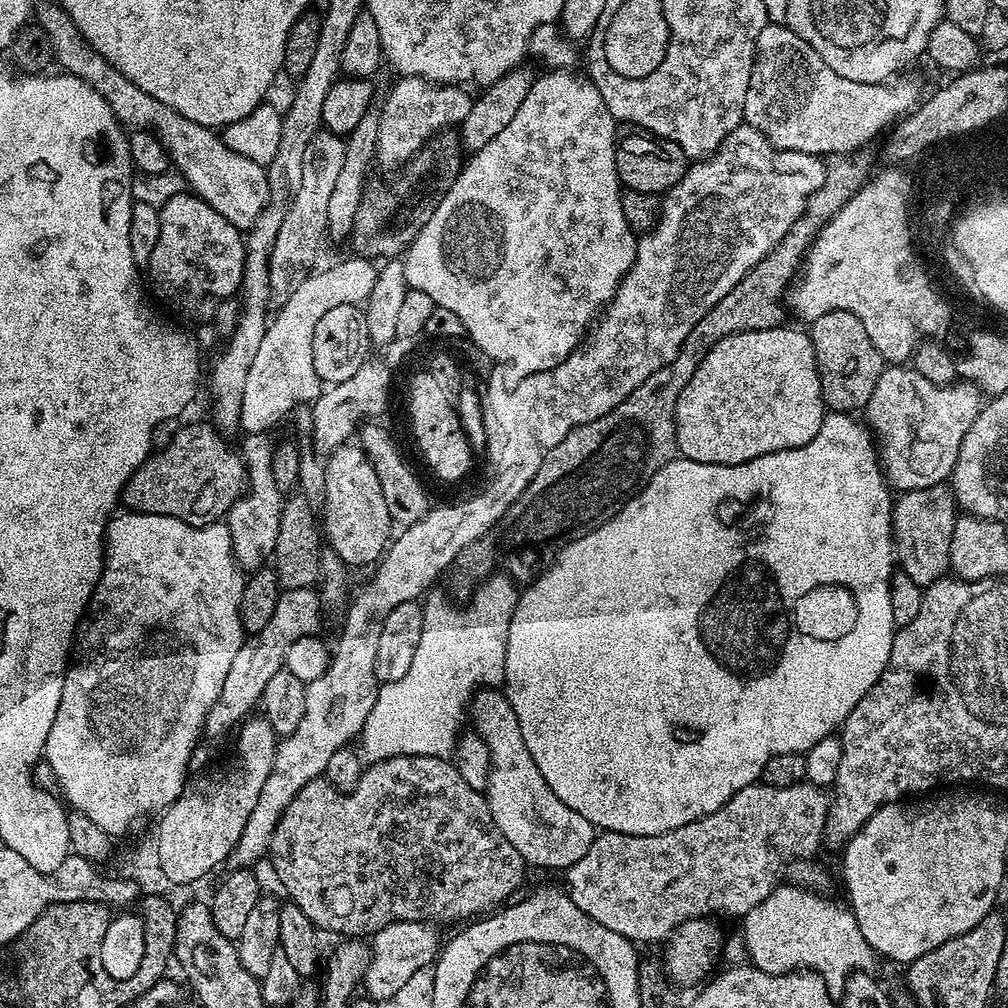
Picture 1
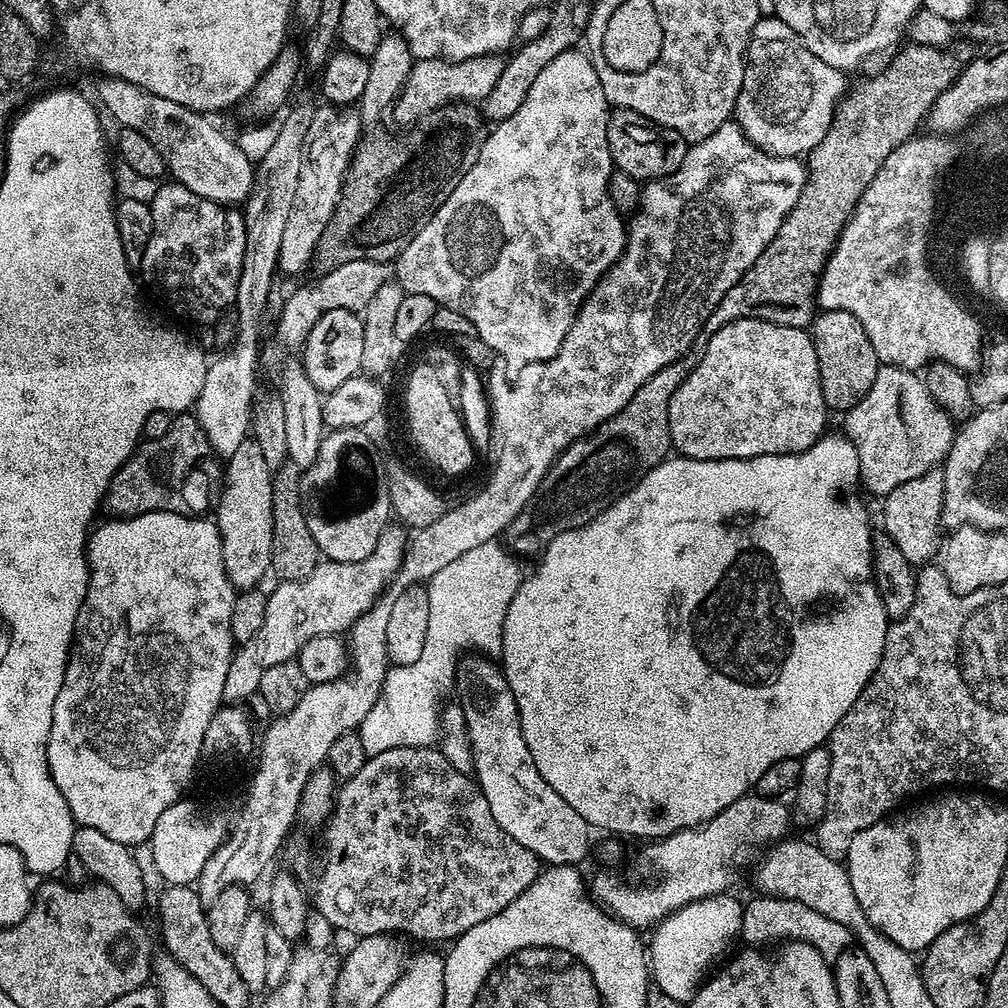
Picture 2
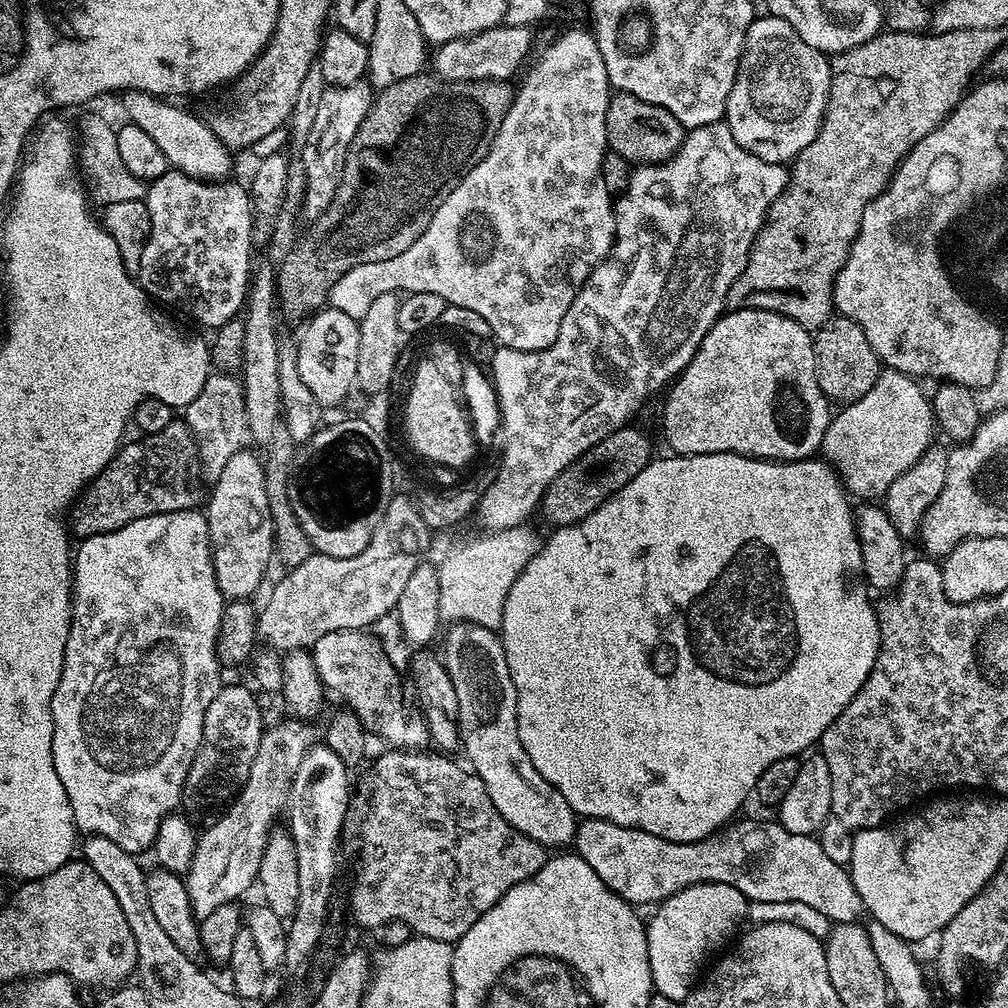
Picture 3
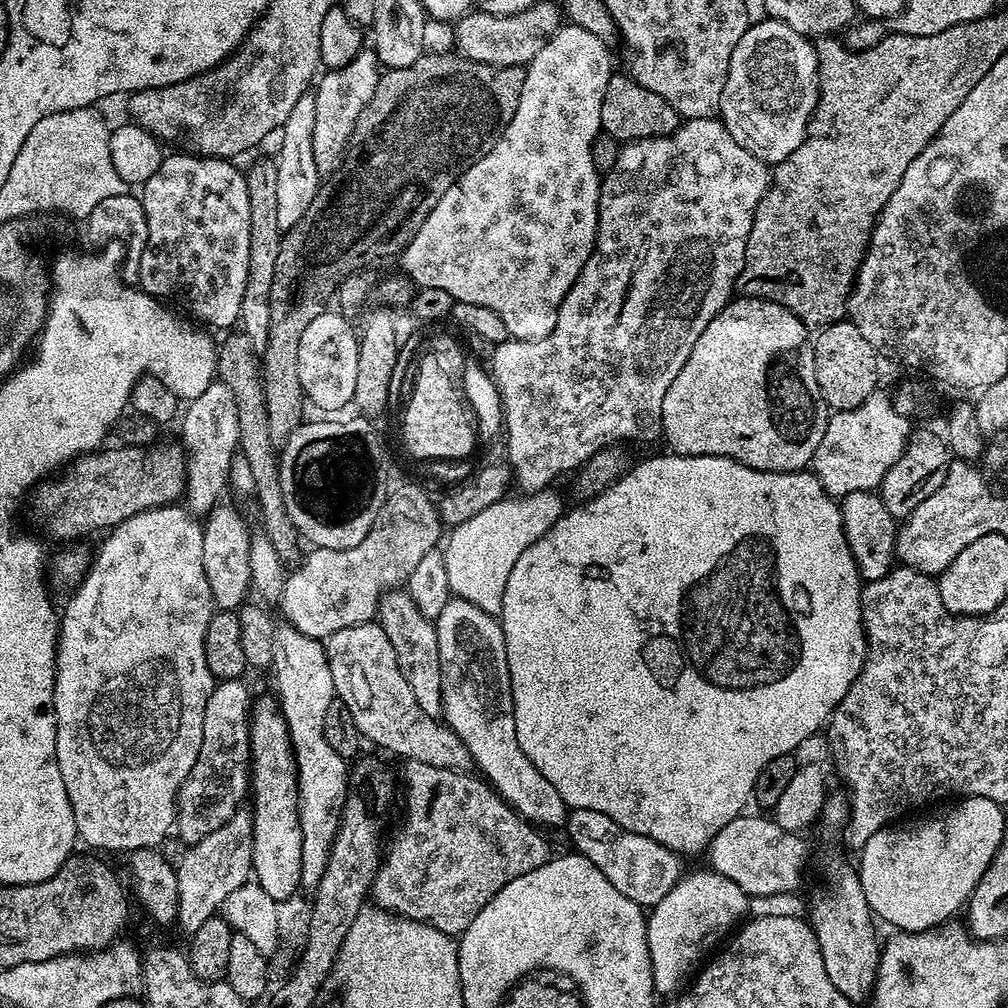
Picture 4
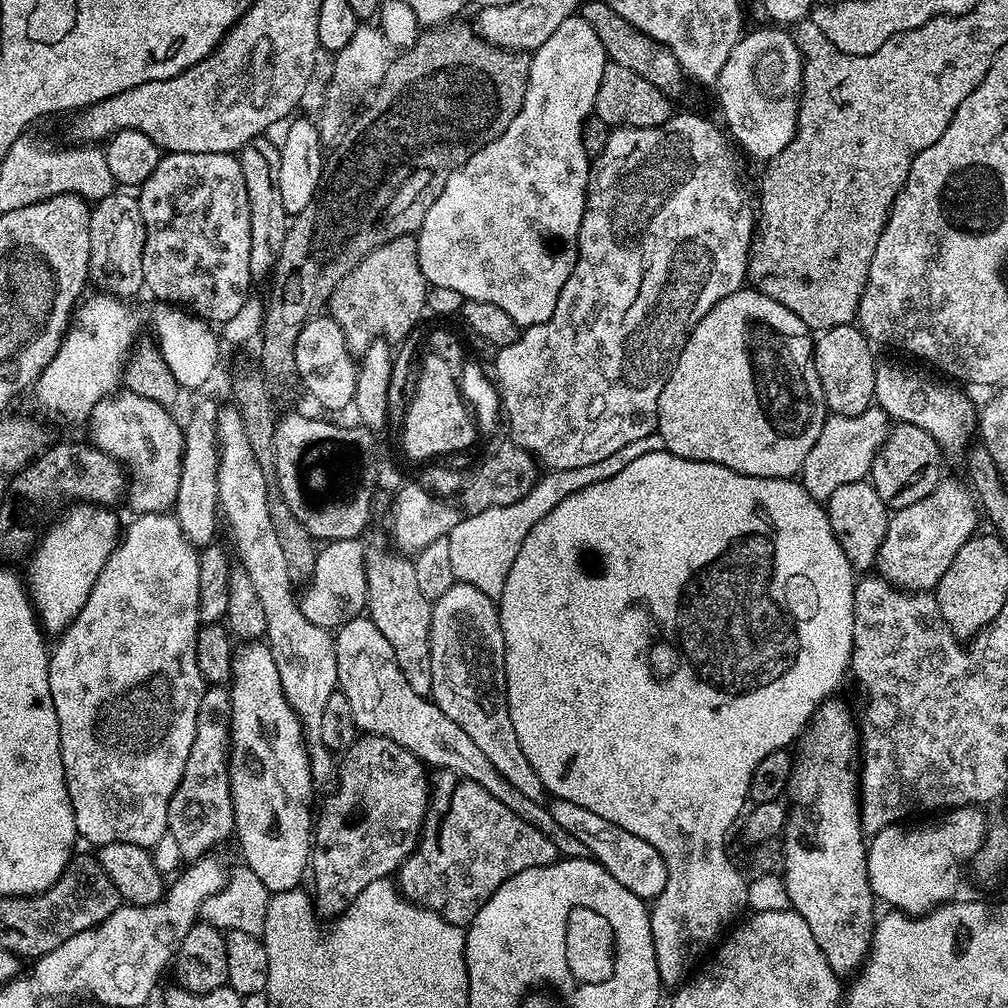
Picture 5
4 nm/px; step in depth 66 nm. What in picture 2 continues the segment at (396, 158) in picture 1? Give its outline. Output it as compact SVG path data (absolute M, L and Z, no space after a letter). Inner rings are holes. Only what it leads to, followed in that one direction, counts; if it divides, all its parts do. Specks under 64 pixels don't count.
M500 54L469 60L416 60L410 70L410 78L404 83L404 89L390 109L390 116L403 126L412 126L437 108L453 102L483 102L494 89L505 61Z

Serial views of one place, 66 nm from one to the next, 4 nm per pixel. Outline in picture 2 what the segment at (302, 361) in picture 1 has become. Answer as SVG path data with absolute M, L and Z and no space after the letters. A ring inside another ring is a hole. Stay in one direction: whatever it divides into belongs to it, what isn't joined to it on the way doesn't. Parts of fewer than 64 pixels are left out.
M372 260L346 262L337 268L327 269L320 274L324 276L318 277L313 284L296 286L286 300L284 309L275 317L277 342L284 348L299 349L322 314L335 308L363 310L378 288L389 279L390 274L386 269L384 264L375 264Z

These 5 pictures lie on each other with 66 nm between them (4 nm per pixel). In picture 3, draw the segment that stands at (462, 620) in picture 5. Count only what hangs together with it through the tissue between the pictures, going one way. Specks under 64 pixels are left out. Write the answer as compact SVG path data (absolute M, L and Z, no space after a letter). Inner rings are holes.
M456 622L449 628L452 629L448 633L443 633L442 661L453 683L455 697L458 698L460 742L463 754L468 755L467 763L471 771L476 773L482 786L486 786L486 794L490 794L490 802L494 802L498 814L502 814L502 818L506 818L506 822L510 822L514 830L526 834L526 838L534 838L534 842L549 850L563 849L560 848L563 844L571 845L576 838L578 817L570 802L566 802L566 798L562 798L562 794L558 794L558 790L550 786L550 782L546 782L546 778L542 778L538 770L534 770L534 762L530 762L530 754L522 750L522 738L518 738L518 702L503 640L493 629L477 624Z

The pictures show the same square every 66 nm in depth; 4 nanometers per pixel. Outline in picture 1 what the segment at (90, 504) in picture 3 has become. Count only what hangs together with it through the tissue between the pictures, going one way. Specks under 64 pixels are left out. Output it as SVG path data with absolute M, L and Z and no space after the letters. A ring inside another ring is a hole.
M211 423L188 424L177 427L173 441L165 449L153 451L134 470L124 484L122 504L125 509L159 516L173 516L187 524L215 524L228 515L228 511L248 486L248 470L241 453L231 448L225 437Z

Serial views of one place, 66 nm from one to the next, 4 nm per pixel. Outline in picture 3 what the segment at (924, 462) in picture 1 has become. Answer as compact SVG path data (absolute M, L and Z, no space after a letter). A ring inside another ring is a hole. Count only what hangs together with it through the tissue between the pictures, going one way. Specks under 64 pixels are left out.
M881 371L874 386L858 402L843 405L837 411L840 413L829 419L820 452L853 497L861 496L864 502L879 501L894 480L902 478L924 451L933 447L932 435L937 435L938 425L932 414L932 401L916 384L919 383L904 372Z

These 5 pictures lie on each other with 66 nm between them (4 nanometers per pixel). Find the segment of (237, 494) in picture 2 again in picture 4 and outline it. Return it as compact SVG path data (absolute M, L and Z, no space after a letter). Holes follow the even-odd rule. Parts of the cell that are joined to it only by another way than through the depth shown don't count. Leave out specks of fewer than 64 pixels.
M227 502L217 504L205 517L202 527L202 568L210 585L213 605L219 611L235 611L245 603L244 596L251 587L250 546L253 535L245 518Z

